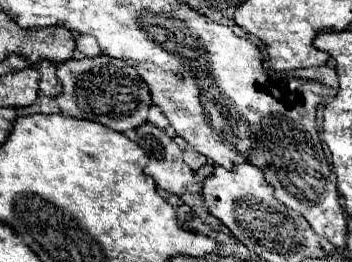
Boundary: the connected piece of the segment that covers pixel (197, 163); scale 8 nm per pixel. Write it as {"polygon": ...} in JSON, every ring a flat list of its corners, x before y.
{"polygon":[[175,137,173,139,181,149,183,149,183,153,185,153,185,163,191,167,191,169,201,169,205,163,207,163,207,157,203,157,201,153,197,153,195,149,191,149,189,145,187,145,187,141,183,141,181,137]]}

